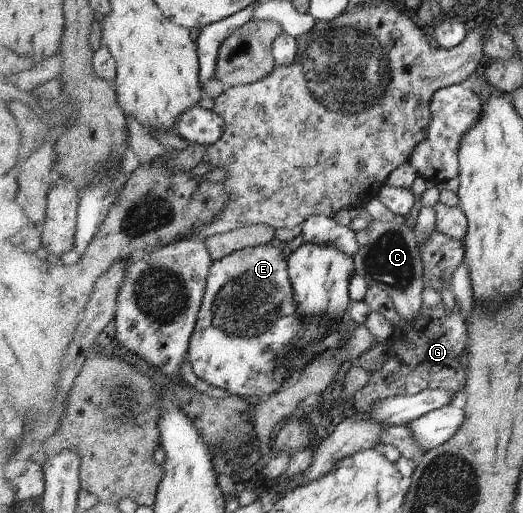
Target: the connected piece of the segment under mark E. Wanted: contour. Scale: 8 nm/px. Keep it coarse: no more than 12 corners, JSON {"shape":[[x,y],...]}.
{"shape":[[283,252],[215,262],[187,356],[265,399],[342,326],[298,313]]}

